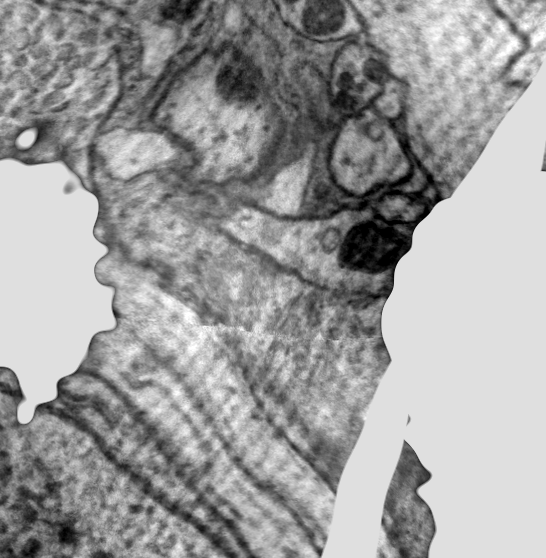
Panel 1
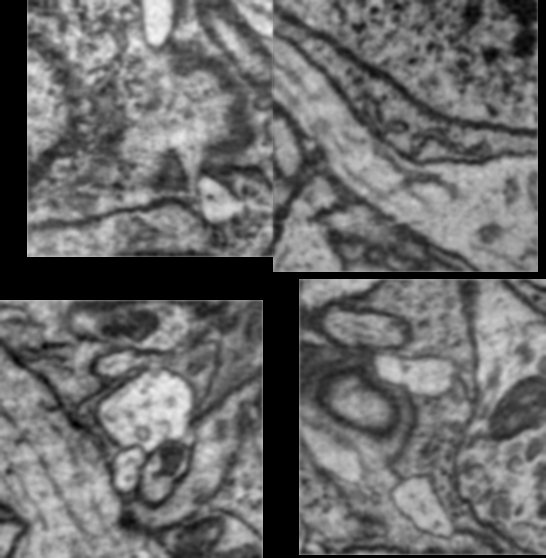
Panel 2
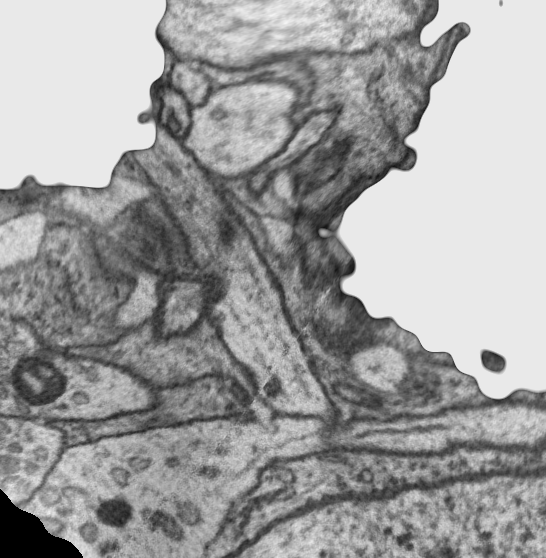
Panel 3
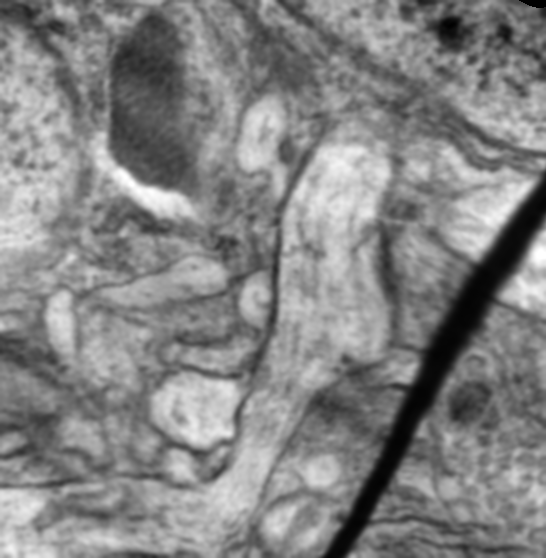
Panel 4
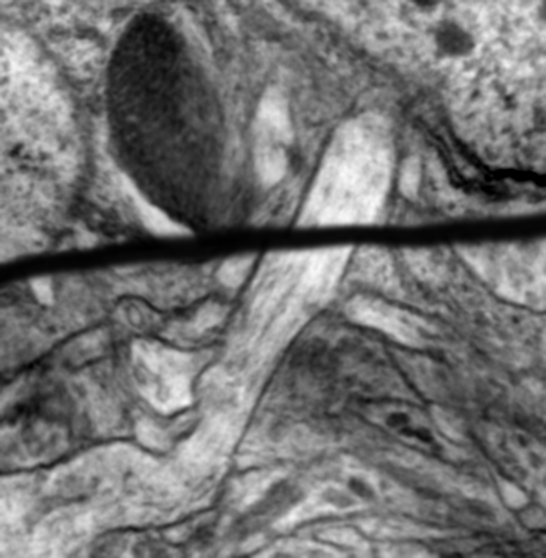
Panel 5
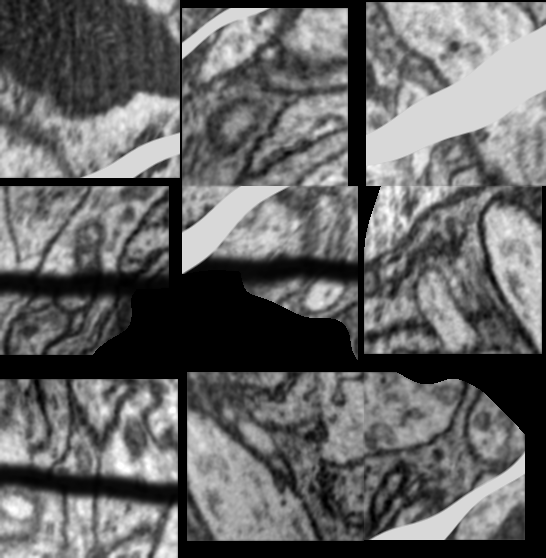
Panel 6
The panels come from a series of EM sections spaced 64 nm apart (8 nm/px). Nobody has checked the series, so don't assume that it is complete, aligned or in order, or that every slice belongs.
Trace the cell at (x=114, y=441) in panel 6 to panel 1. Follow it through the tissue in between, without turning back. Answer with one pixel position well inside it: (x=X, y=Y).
(x=359, y=158)

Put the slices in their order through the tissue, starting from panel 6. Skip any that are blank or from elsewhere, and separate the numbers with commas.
6, 5, 4, 3, 2, 1

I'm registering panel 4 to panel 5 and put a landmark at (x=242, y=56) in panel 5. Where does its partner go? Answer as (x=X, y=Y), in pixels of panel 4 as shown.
(x=248, y=56)

